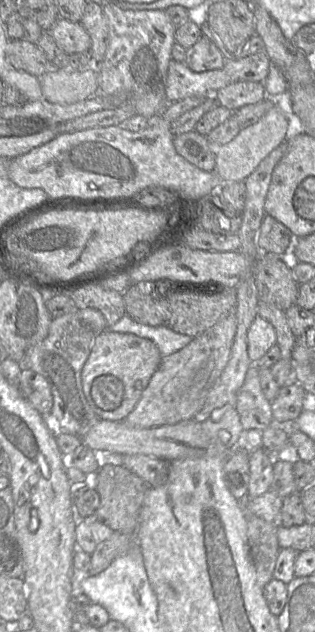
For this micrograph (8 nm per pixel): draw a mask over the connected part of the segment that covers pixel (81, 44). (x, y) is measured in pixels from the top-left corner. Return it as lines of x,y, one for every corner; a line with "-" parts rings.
59,18
50,30
56,45
68,55
89,52
91,38
81,22

